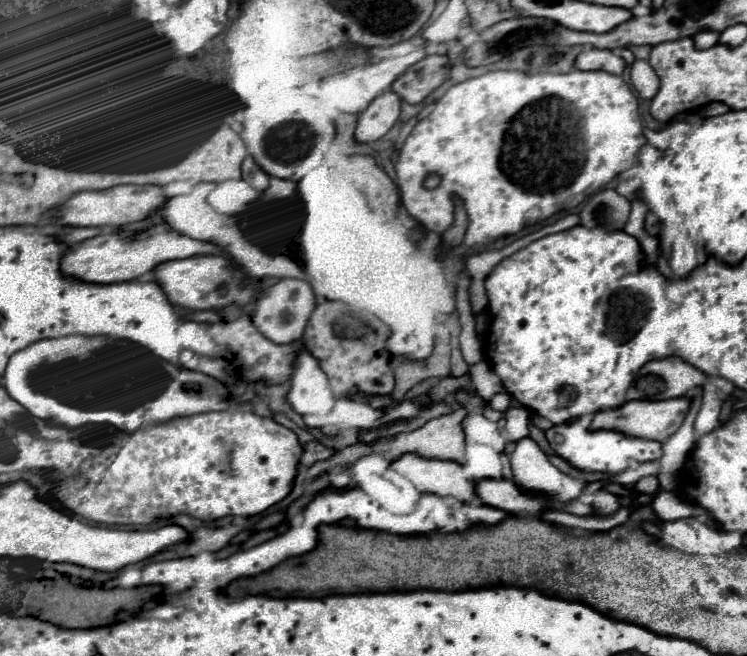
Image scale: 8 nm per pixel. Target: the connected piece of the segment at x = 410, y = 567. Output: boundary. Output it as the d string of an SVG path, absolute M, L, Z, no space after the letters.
M508 515L504 521L500 521L498 525L472 525L470 529L462 531L462 533L428 533L428 535L390 535L384 531L364 531L364 529L342 529L340 525L320 525L318 527L318 547L308 553L308 555L300 555L300 557L290 557L282 563L278 563L276 567L272 567L270 571L264 571L256 577L242 577L232 581L230 585L226 585L222 589L222 593L226 597L240 597L240 595L266 595L266 597L312 597L312 595L342 595L342 593L386 593L386 591L414 591L414 589L440 589L440 591L466 591L466 589L482 589L482 587L526 587L526 589L536 589L540 593L552 595L552 597L562 597L568 601L582 601L594 609L598 609L602 615L610 617L610 619L618 619L618 621L628 621L634 623L634 617L638 617L638 613L642 613L642 617L670 617L670 621L674 621L674 617L678 617L678 607L680 601L684 601L684 609L692 609L696 605L700 605L698 601L698 593L696 593L696 585L694 585L694 571L704 573L706 569L714 567L714 565L722 565L720 559L714 557L704 557L704 555L686 555L678 549L672 549L670 545L662 543L658 537L644 533L640 527L632 527L632 525L620 525L614 527L610 531L598 531L592 533L590 537L576 537L566 533L564 529L544 523L540 517L512 517Z

